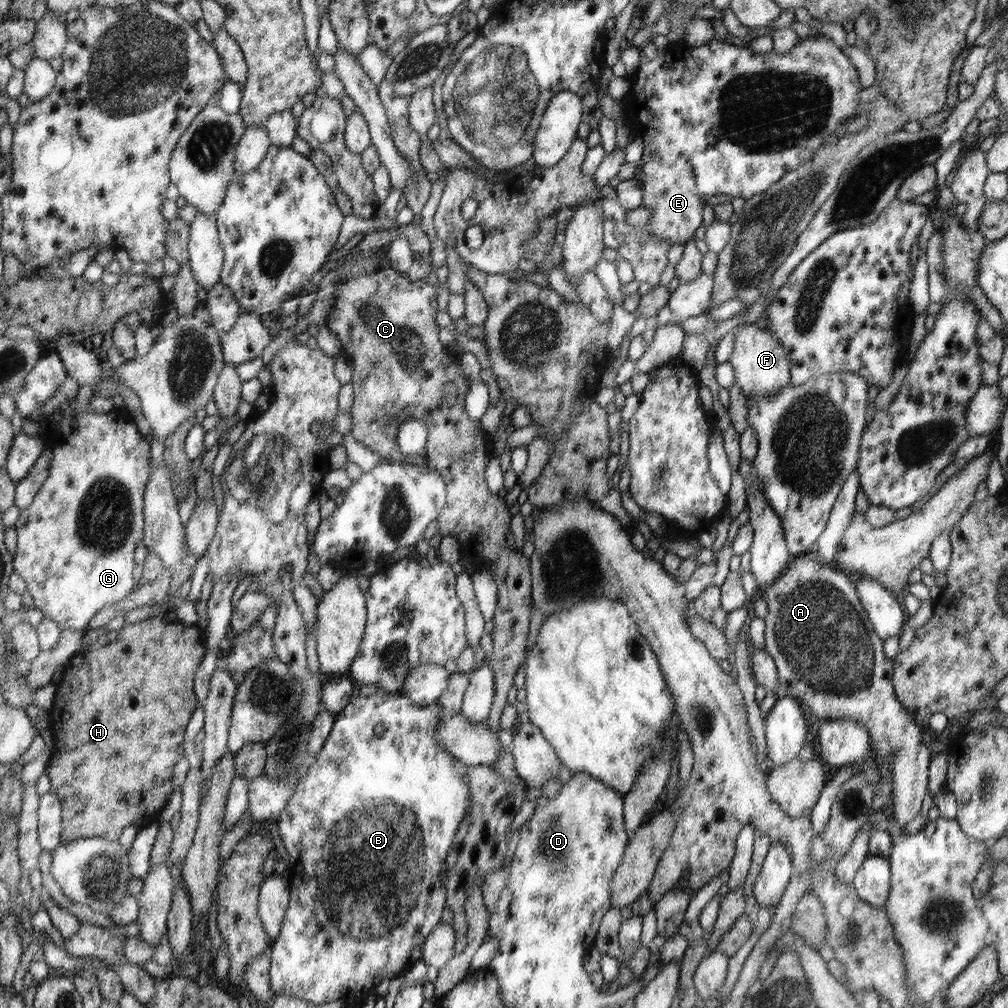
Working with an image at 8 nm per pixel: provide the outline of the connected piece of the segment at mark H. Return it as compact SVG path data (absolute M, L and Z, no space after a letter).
M161 615L146 618L136 623L125 622L124 625L116 630L110 631L108 634L100 638L93 644L88 644L76 651L70 661L64 664L64 675L57 684L57 693L54 706L49 711L48 727L56 740L57 752L52 753L52 759L46 767L51 787L50 793L56 794L60 799L62 806L62 841L75 841L85 838L104 838L108 841L117 840L123 828L126 826L150 824L154 820L148 820L152 816L156 816L164 804L168 802L170 794L172 794L172 773L174 773L174 765L182 758L182 742L184 742L184 730L186 724L190 721L190 714L194 710L194 702L196 696L192 692L194 688L194 676L196 669L200 665L200 660L204 657L204 644L207 644L207 638L198 630L198 626L184 626L184 624L162 622Z

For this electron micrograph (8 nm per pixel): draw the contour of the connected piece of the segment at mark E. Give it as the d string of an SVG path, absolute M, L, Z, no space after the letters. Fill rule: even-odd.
M812 32L808 37L800 39L796 46L787 54L756 54L749 44L744 48L738 48L726 41L710 39L700 47L682 48L682 52L676 52L669 45L662 54L657 54L654 42L646 42L640 48L640 65L634 74L634 78L628 80L629 91L625 95L625 103L620 104L619 109L626 124L637 124L633 132L639 132L643 139L643 159L637 164L636 177L642 184L643 202L641 207L650 208L652 215L646 224L639 226L641 230L646 230L650 236L656 236L658 240L670 240L674 244L686 244L688 239L694 238L694 234L700 224L702 224L702 211L707 204L702 197L728 195L730 198L742 198L748 201L755 195L766 193L768 188L778 183L784 175L790 171L799 170L800 166L814 158L818 146L822 146L824 136L833 136L842 132L846 127L838 120L848 118L856 106L858 106L858 92L862 90L858 82L856 68L852 65L850 58L844 54L841 48L820 33Z

